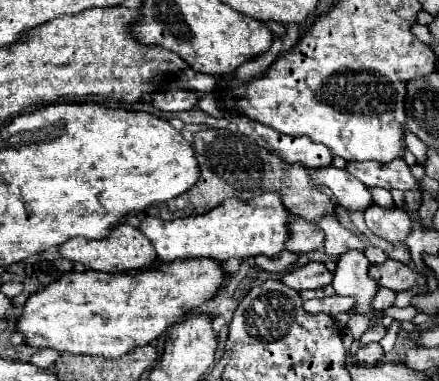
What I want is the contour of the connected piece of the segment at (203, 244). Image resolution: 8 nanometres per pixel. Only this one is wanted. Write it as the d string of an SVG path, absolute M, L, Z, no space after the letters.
M263 193L251 201L225 199L221 205L203 215L191 215L175 221L161 221L147 215L139 223L139 229L153 243L157 257L163 263L185 257L211 257L215 261L227 261L231 257L281 253L289 237L289 217L291 213L287 213L277 193Z

